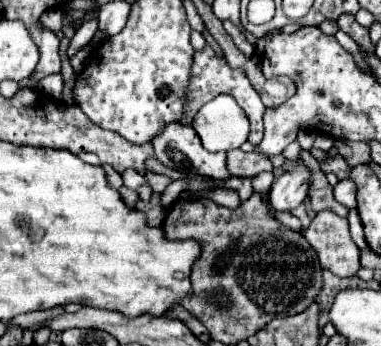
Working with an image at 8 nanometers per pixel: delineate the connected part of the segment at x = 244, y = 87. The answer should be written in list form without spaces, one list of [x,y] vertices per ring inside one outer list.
[[[205,45],[201,51],[195,51],[195,55],[193,55],[191,77],[189,77],[189,91],[187,91],[187,99],[185,99],[185,107],[183,107],[183,117],[179,119],[179,123],[191,125],[195,113],[207,101],[211,101],[213,97],[217,97],[221,93],[231,95],[241,105],[241,109],[247,113],[249,123],[251,123],[251,131],[249,131],[249,139],[247,141],[253,143],[253,145],[257,145],[263,139],[263,113],[265,113],[265,105],[261,103],[261,97],[253,89],[253,85],[247,79],[245,71],[243,69],[231,69],[229,63],[227,63],[227,59],[225,57],[217,57],[217,53],[209,45]]]

